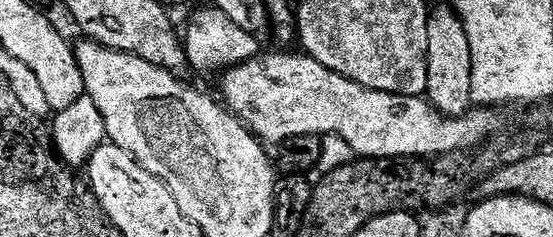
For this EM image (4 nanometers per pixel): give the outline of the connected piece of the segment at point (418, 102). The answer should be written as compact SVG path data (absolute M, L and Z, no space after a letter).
M277 50L252 56L247 62L235 64L224 73L221 88L225 91L224 103L230 112L266 145L280 146L287 138L299 134L315 134L322 138L338 136L351 146L354 157L370 160L390 160L400 156L442 156L448 152L471 152L488 144L501 128L500 111L489 106L474 106L461 116L444 116L425 96L400 96L365 88L359 82L327 70L307 54L296 56L293 50Z

